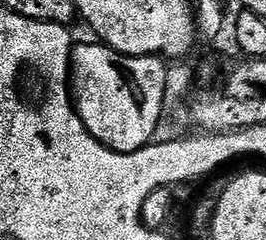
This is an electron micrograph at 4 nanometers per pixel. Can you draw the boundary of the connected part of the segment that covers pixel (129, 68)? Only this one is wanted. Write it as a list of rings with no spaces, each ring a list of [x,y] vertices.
[[[102,41],[83,43],[71,52],[71,98],[85,129],[109,149],[125,153],[140,151],[153,140],[158,121],[163,117],[163,98],[168,64],[158,55],[123,55]]]

